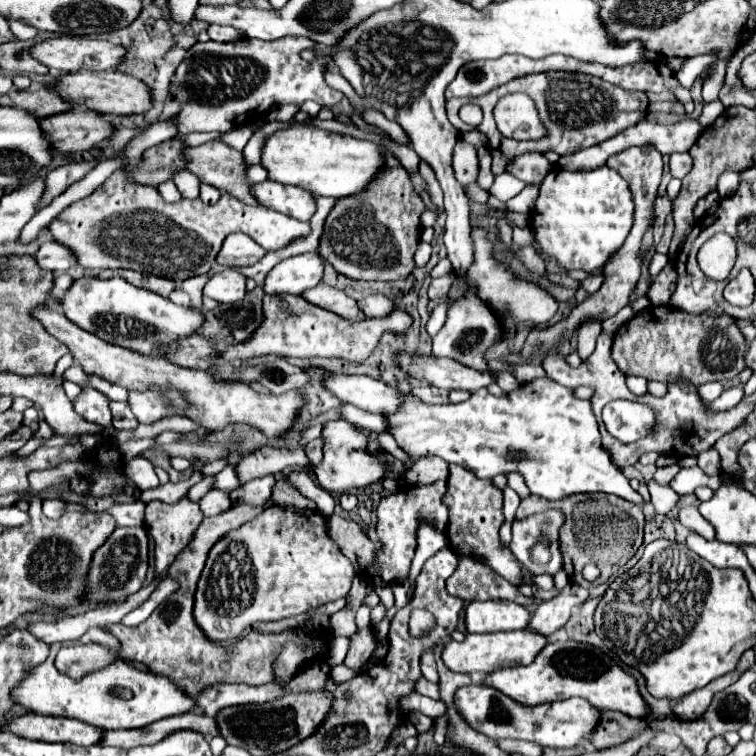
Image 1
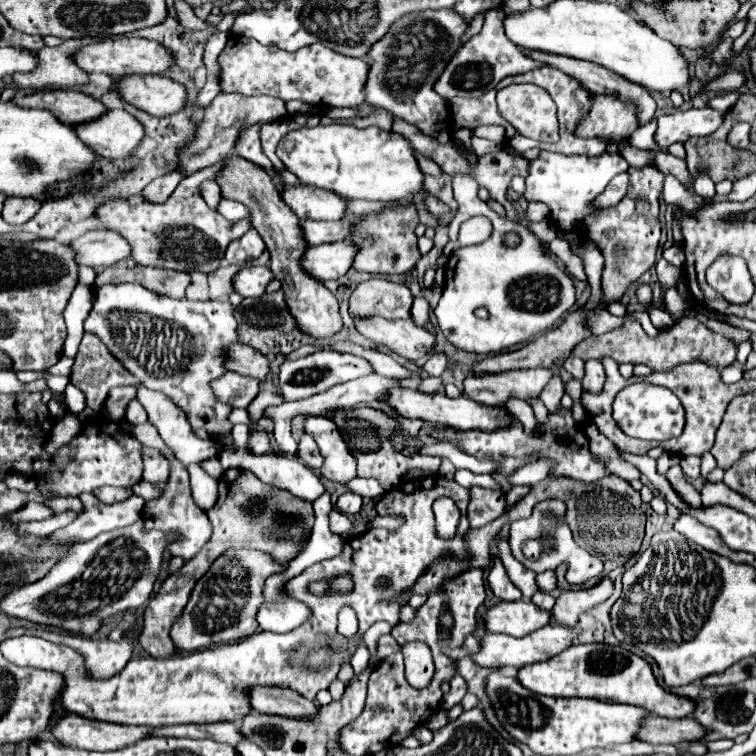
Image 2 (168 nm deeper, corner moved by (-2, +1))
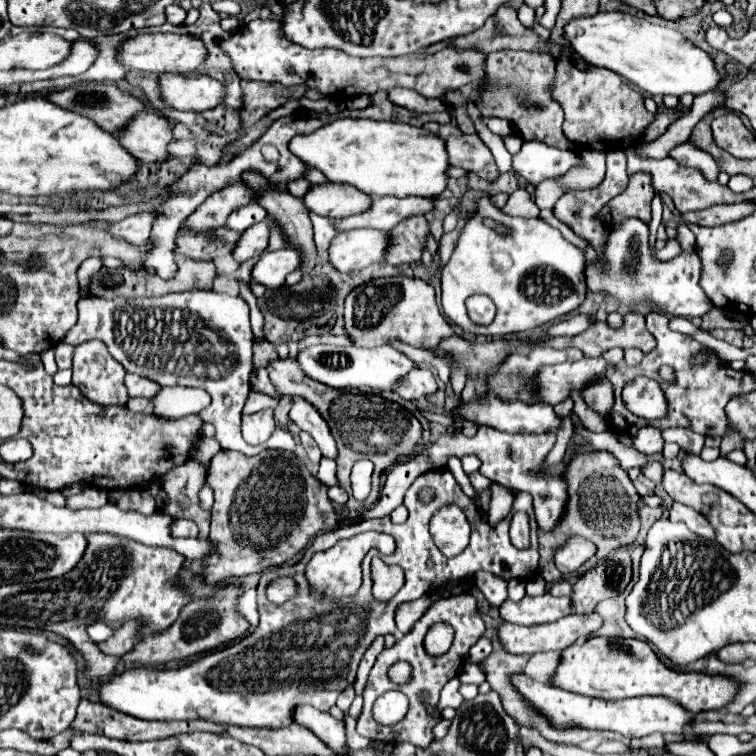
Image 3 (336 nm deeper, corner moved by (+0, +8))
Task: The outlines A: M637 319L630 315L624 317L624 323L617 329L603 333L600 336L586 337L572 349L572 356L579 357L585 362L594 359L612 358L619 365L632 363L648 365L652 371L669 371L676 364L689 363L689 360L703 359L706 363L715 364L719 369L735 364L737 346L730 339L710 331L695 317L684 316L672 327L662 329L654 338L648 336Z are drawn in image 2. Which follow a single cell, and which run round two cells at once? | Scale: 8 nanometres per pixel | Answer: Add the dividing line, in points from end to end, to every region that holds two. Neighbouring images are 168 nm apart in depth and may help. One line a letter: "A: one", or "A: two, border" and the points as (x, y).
A: one

